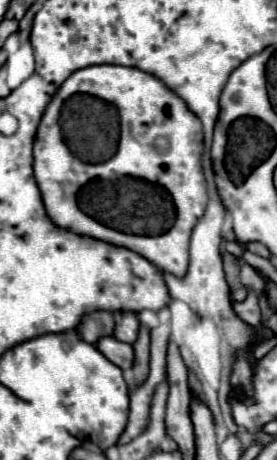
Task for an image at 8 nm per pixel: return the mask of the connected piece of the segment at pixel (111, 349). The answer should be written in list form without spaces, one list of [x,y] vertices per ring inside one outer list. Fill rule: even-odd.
[[[100,338],[96,342],[96,348],[118,368],[130,368],[132,366],[132,358],[134,358],[134,350],[130,344],[126,342],[118,342],[116,338]]]

